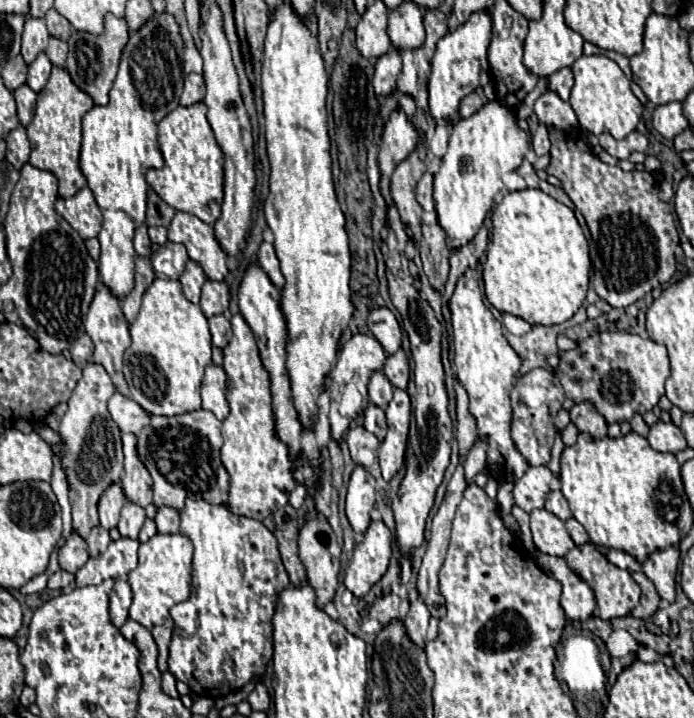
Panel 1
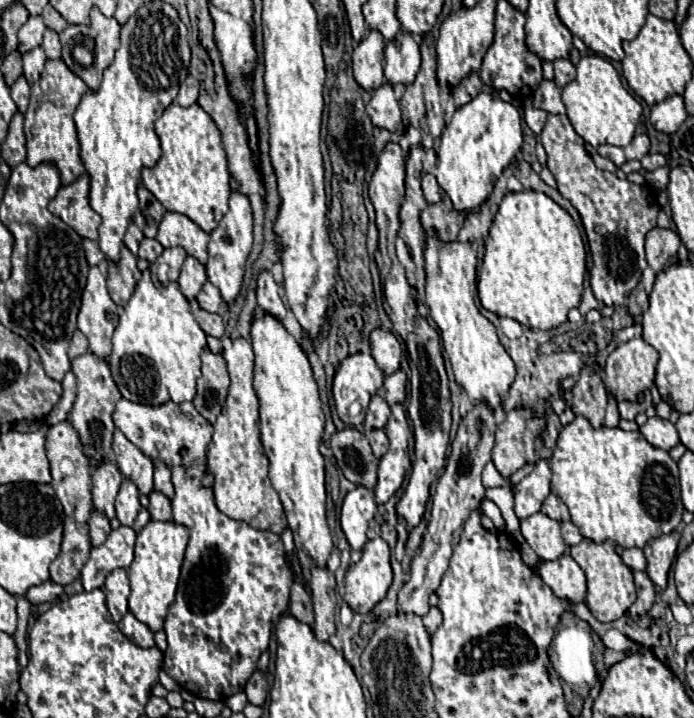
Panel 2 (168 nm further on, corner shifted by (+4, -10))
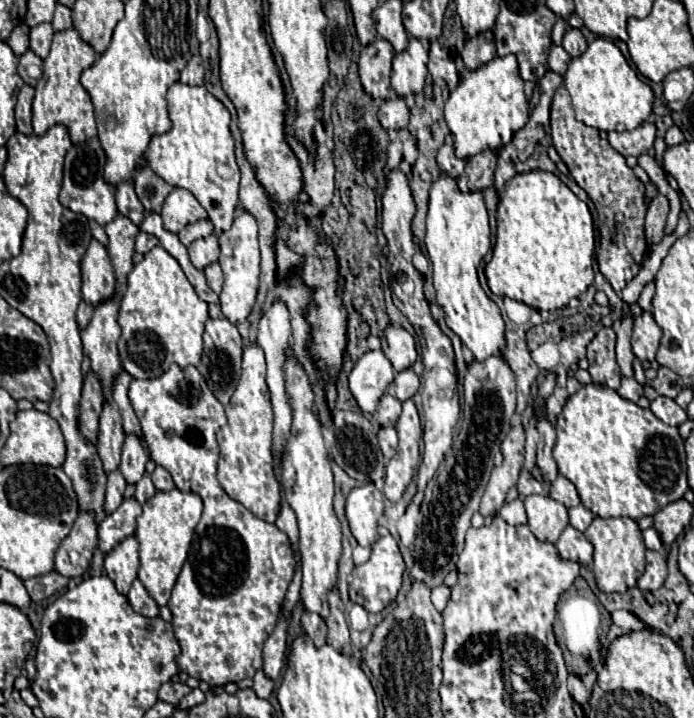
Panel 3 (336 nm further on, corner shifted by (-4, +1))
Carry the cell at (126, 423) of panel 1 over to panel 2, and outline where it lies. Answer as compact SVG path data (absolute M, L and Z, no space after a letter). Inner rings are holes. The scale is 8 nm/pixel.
M121 398L115 406L113 422L147 458L161 460L165 466L171 468L171 480L175 488L175 496L171 498L173 520L177 524L187 524L191 534L181 566L175 602L169 606L163 626L167 634L163 670L193 696L225 702L229 696L245 688L245 682L257 668L261 652L269 646L273 626L279 622L279 616L289 606L289 588L293 584L293 574L291 568L285 564L283 542L277 534L255 530L241 520L225 516L215 506L213 490L201 484L203 476L209 470L207 444L211 442L213 426L195 410L193 402L175 404L169 400L159 406L147 406Z

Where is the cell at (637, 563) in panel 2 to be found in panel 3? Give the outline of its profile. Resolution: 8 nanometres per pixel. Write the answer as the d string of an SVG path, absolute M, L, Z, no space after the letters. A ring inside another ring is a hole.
M649 527L649 529L645 529L643 531L643 543L645 543L645 547L647 549L651 549L651 551L663 551L663 543L661 543L661 539L659 539L659 533L653 529L653 527Z

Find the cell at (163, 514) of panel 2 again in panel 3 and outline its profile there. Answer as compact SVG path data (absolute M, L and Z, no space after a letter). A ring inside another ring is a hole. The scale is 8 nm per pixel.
M159 465L155 467L155 471L153 471L151 479L153 479L153 485L155 485L155 489L157 489L157 491L167 491L167 489L175 489L175 483L173 483L171 475L167 473L167 469L163 469L163 467L159 467Z

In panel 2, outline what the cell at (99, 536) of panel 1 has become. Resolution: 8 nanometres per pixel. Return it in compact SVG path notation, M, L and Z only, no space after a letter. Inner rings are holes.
M95 510L91 512L91 520L89 520L89 534L91 534L91 544L103 544L103 540L107 538L107 532L111 532L109 520L103 512Z

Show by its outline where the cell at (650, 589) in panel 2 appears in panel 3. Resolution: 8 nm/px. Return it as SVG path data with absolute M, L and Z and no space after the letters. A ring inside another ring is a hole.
M649 551L647 553L647 569L645 573L639 577L637 581L637 587L643 589L643 591L655 591L663 585L667 577L667 561L661 553L655 553L655 551Z

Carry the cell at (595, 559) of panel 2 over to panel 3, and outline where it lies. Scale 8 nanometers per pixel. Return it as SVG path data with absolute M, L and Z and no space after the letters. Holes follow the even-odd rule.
M595 517L585 531L585 537L595 547L593 575L595 575L597 587L603 593L625 593L627 589L637 585L637 579L643 575L643 569L645 569L645 545L641 539L641 531L633 519Z

